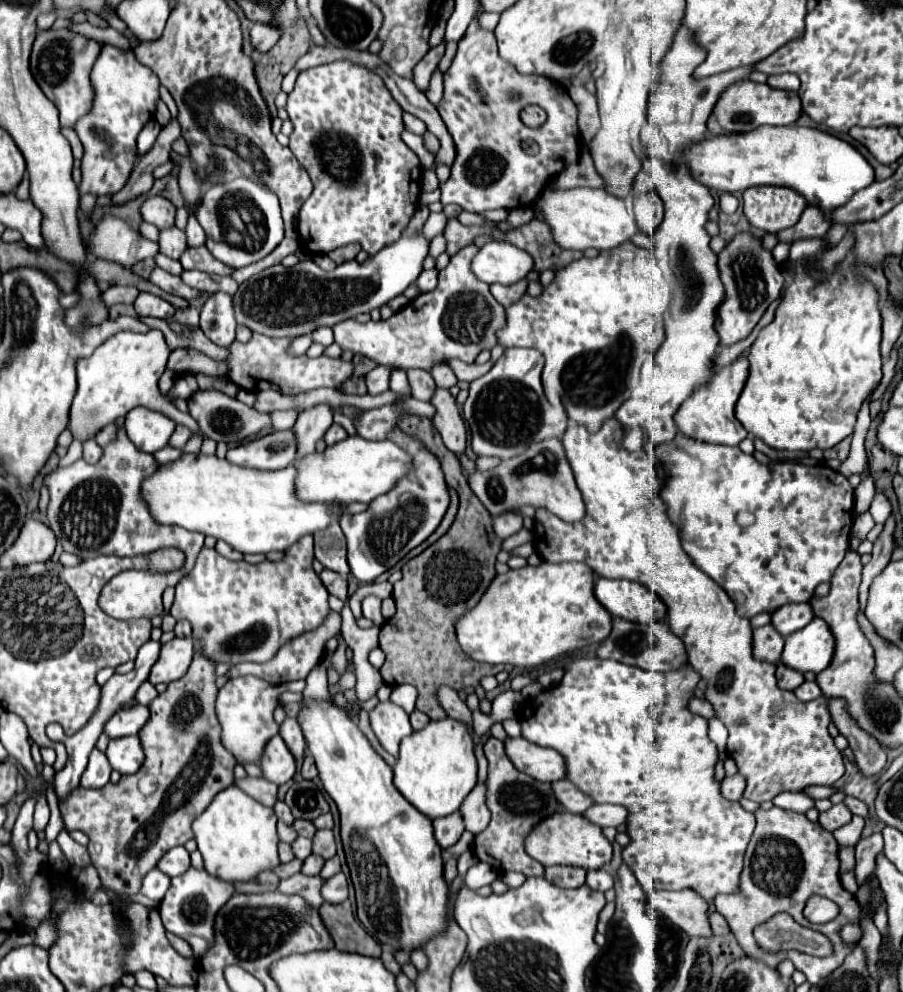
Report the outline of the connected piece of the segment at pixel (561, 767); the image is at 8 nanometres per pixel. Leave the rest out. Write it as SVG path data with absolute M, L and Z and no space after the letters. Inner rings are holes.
M506 739L506 753L512 759L512 763L536 777L538 781L560 781L566 779L566 761L564 757L556 751L556 749L548 749L548 747L540 747L534 745L526 739Z

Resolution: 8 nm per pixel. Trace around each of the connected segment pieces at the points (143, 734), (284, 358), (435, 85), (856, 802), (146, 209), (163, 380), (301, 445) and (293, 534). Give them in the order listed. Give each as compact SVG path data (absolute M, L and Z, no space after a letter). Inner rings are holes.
M196 649L188 673L168 683L168 689L150 703L150 721L138 733L144 755L146 755L138 773L122 775L120 783L116 785L108 783L102 789L76 787L66 799L62 799L60 813L64 819L64 827L68 831L80 829L90 837L88 851L102 879L102 887L108 887L116 893L126 893L126 895L138 893L144 875L156 867L164 851L184 845L188 839L192 839L192 829L190 829L192 819L208 807L208 803L214 799L218 791L232 785L234 767L238 761L222 745L222 735L220 735L222 729L216 717L218 685L216 685L214 669L216 669L216 663L204 657L200 649ZM144 775L152 775L156 779L156 789L150 795L144 795L138 787L138 781Z
M252 333L252 339L248 343L234 341L230 347L226 347L228 349L228 357L224 359L226 377L232 383L236 383L240 389L246 389L246 391L258 391L258 385L262 381L270 381L270 385L278 393L296 397L300 393L316 389L316 387L332 387L332 389L340 391L342 383L354 375L352 361L344 361L340 357L332 359L326 355L320 355L316 359L312 359L308 355L292 355L288 351L290 343L292 343L290 337L272 339L272 337L266 337L260 333Z
M436 69L434 75L432 75L426 96L432 104L437 106L443 97L443 91L443 75L440 73L439 69Z
M846 797L846 799L844 799L844 803L848 805L848 809L850 809L854 815L868 817L868 807L866 807L860 799L856 799L856 797Z
M154 195L154 197L148 197L142 203L140 213L142 213L142 219L144 221L154 223L158 229L166 229L166 227L172 227L174 225L176 207L168 199L164 199L160 195Z
M164 371L159 379L158 386L161 394L167 394L174 384L177 373L174 371Z
M316 405L312 409L306 409L304 413L298 415L298 421L294 425L294 435L296 435L296 457L302 459L308 453L316 451L316 443L324 437L328 427L332 425L332 411L328 405Z
M182 455L176 463L162 465L152 477L142 483L144 499L148 501L152 517L164 525L180 525L188 531L200 531L216 539L226 541L240 553L270 553L286 551L294 541L304 535L314 535L320 529L328 529L332 523L340 523L344 511L332 513L332 509L346 507L346 503L304 503L296 497L296 467L288 465L278 471L256 471L238 465L230 465L216 455Z

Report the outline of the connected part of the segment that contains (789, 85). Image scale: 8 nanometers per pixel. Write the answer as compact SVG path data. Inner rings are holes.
M788 73L788 75L770 75L768 81L774 81L774 87L784 89L784 91L798 91L798 87L800 87L800 79L792 73Z

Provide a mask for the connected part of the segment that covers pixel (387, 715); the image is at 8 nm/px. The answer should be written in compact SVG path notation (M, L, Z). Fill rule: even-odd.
M390 701L378 703L370 711L370 725L384 751L388 751L392 757L398 757L400 741L414 733L408 713Z

